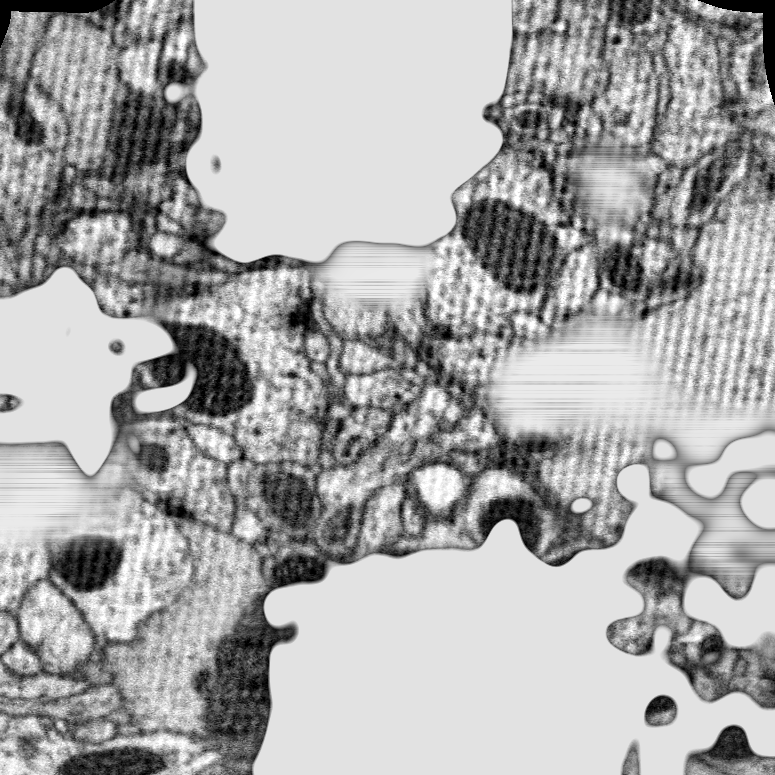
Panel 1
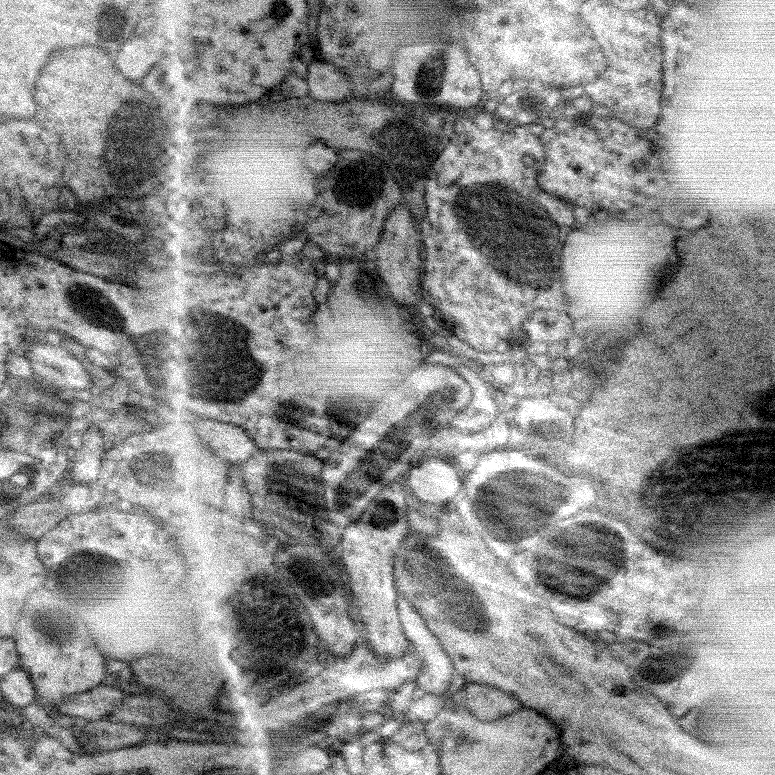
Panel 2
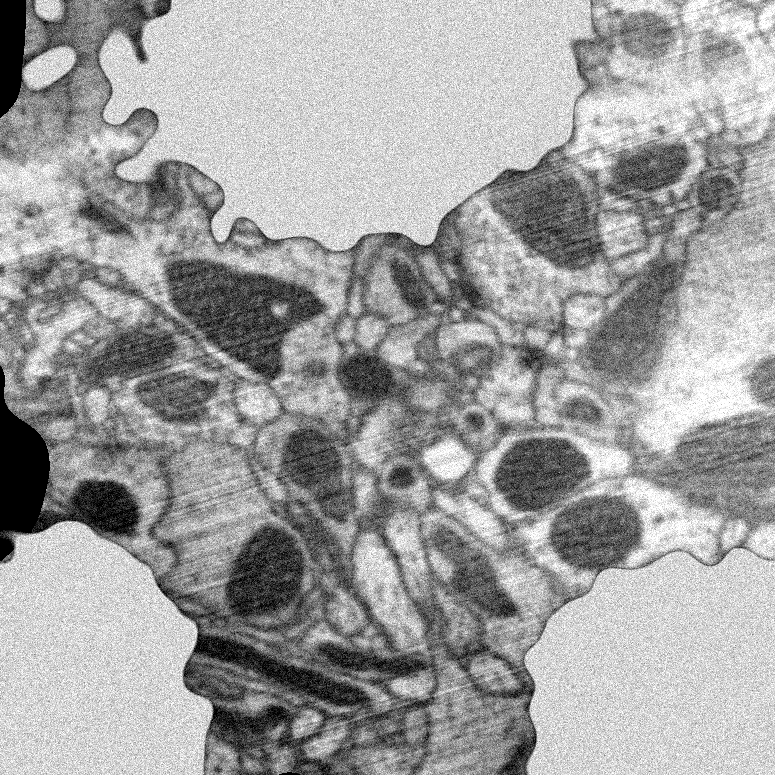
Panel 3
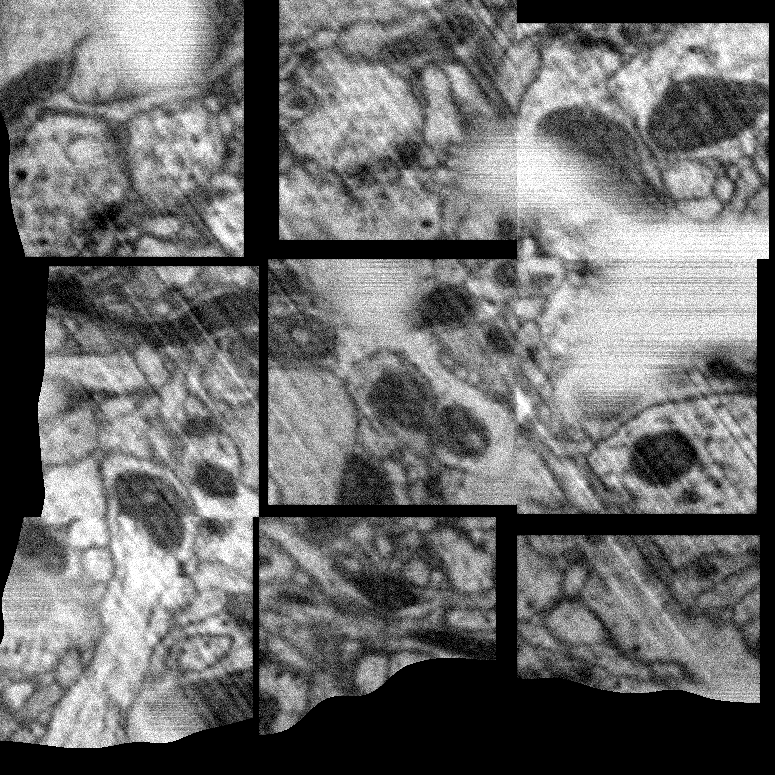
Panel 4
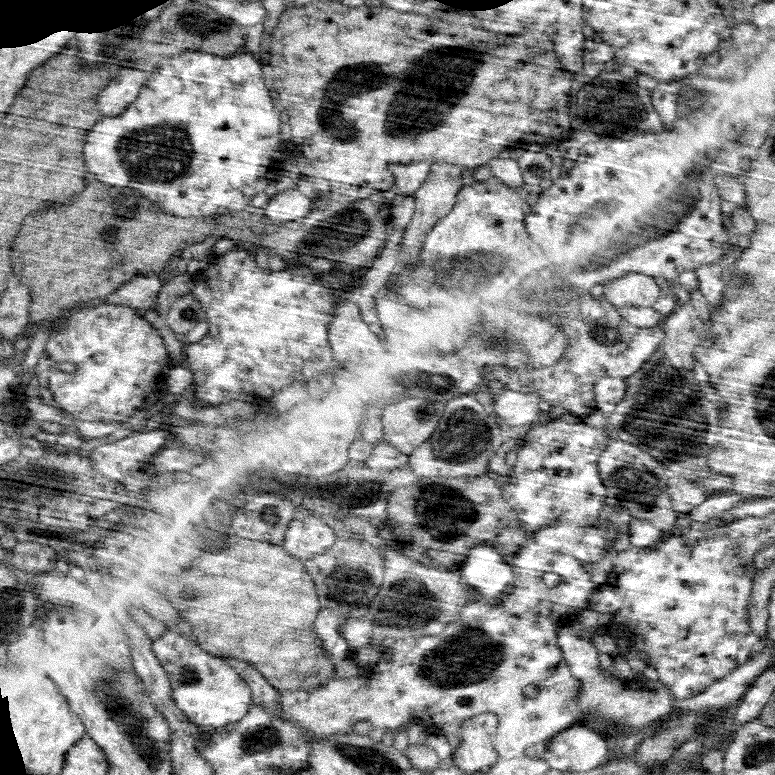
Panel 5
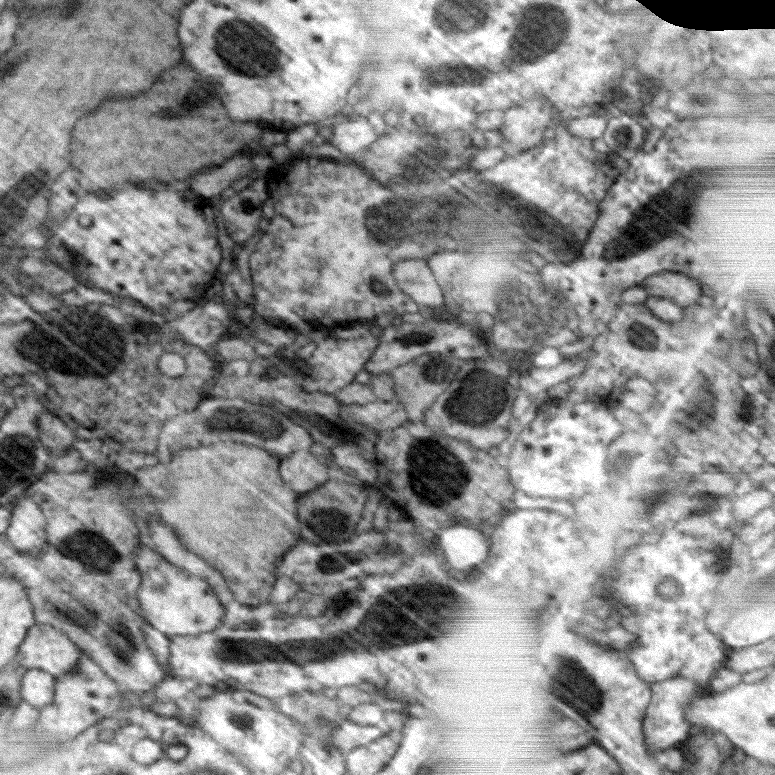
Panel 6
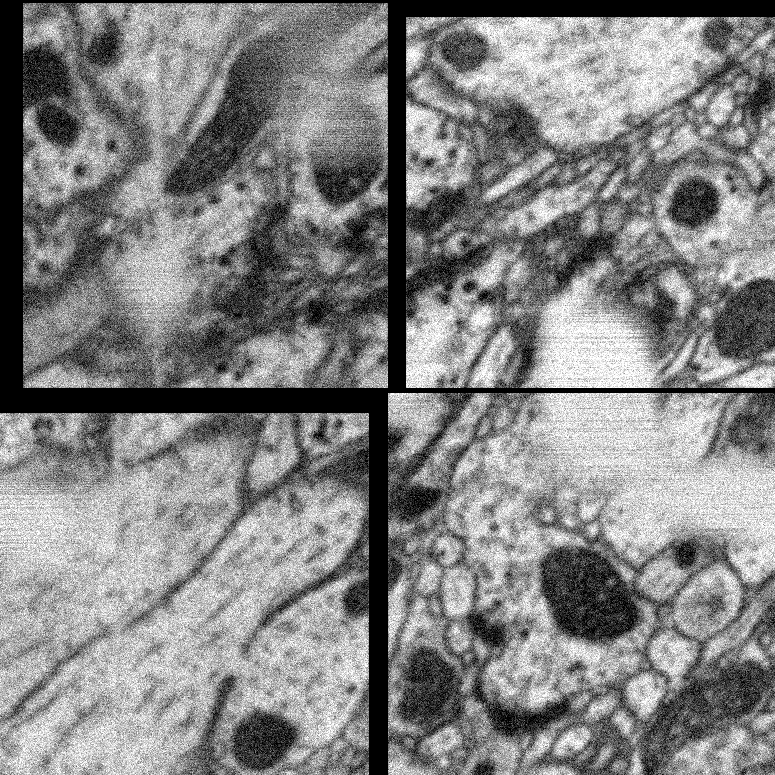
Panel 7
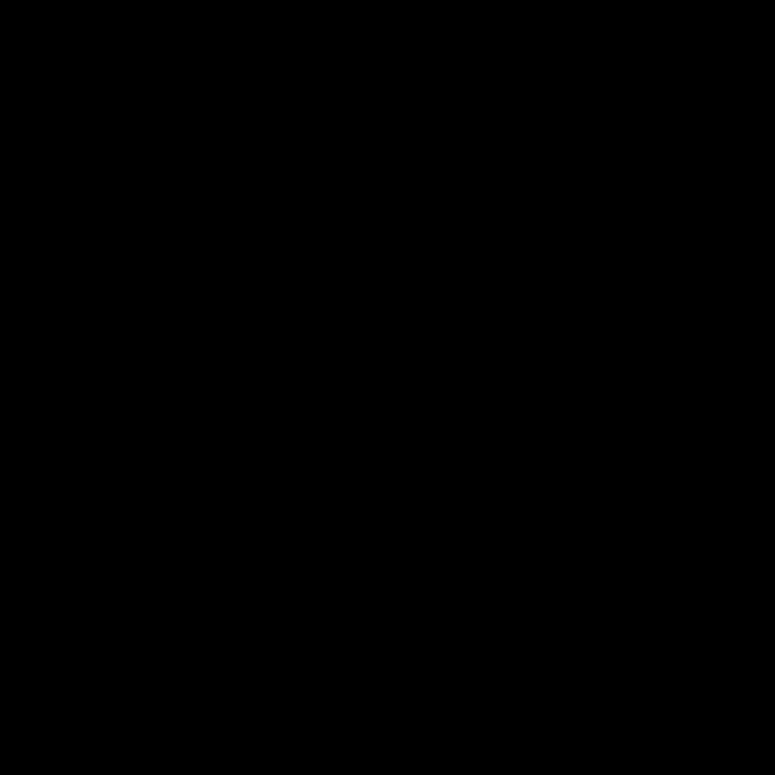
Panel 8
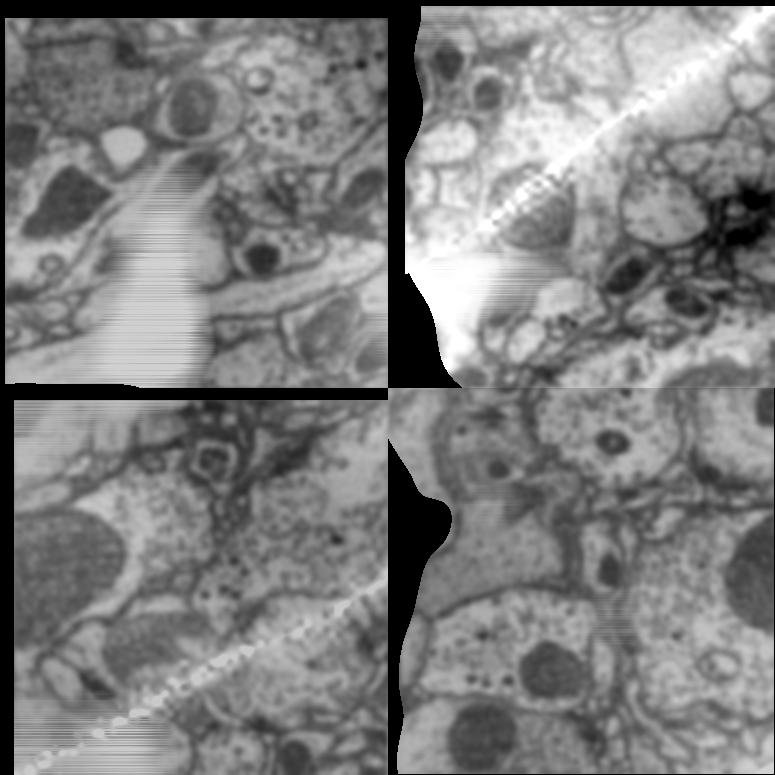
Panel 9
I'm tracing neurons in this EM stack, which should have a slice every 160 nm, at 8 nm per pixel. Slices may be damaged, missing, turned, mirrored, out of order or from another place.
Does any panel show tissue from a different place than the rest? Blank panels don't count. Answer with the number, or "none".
7

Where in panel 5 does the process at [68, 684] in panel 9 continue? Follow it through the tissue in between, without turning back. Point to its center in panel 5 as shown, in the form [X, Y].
[351, 338]

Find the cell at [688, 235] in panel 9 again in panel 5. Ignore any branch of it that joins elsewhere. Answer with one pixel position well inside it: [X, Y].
[212, 694]

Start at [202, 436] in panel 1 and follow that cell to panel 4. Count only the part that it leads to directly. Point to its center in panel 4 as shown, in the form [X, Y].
[353, 344]

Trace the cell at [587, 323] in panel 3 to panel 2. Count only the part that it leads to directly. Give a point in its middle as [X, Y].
[546, 326]

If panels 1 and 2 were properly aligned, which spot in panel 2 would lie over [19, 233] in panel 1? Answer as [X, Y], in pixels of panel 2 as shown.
[21, 247]

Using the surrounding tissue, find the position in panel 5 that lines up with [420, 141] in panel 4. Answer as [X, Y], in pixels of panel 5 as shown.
[316, 346]

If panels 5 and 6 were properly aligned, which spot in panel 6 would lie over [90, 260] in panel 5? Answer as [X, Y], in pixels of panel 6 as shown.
[162, 141]

